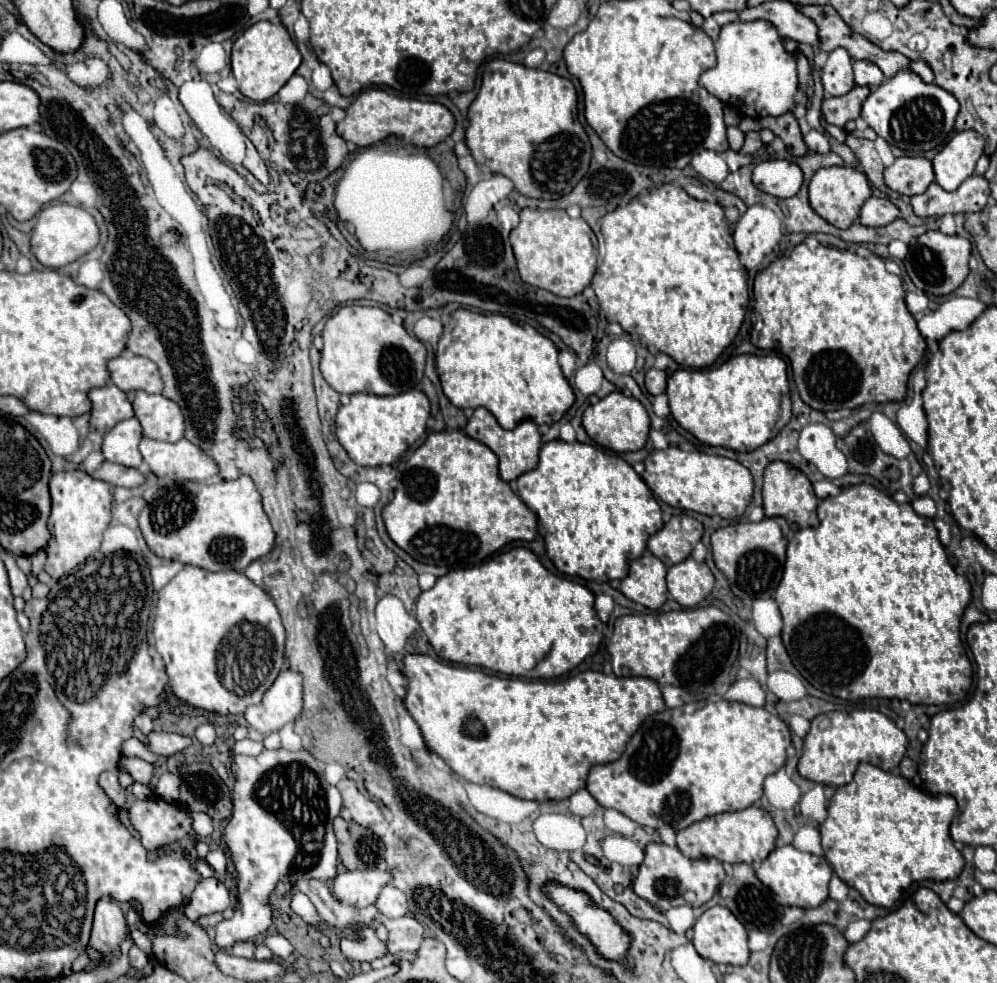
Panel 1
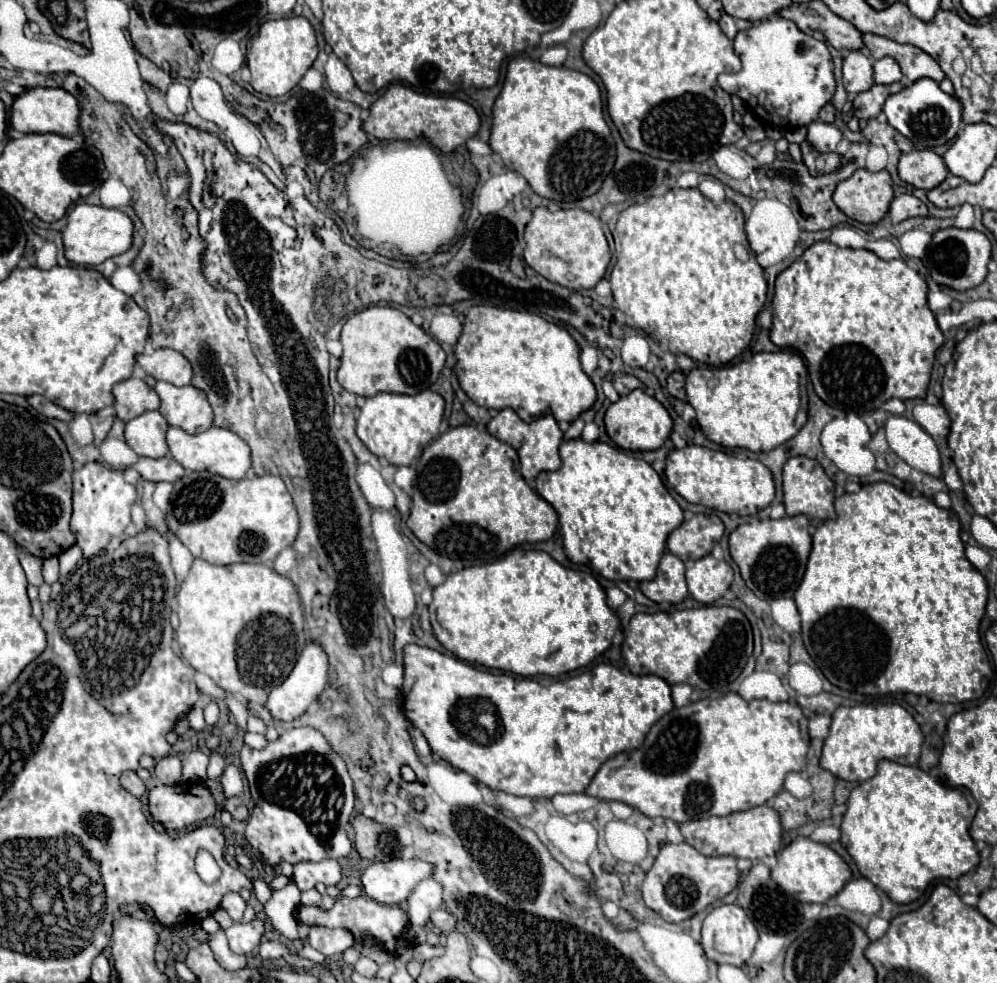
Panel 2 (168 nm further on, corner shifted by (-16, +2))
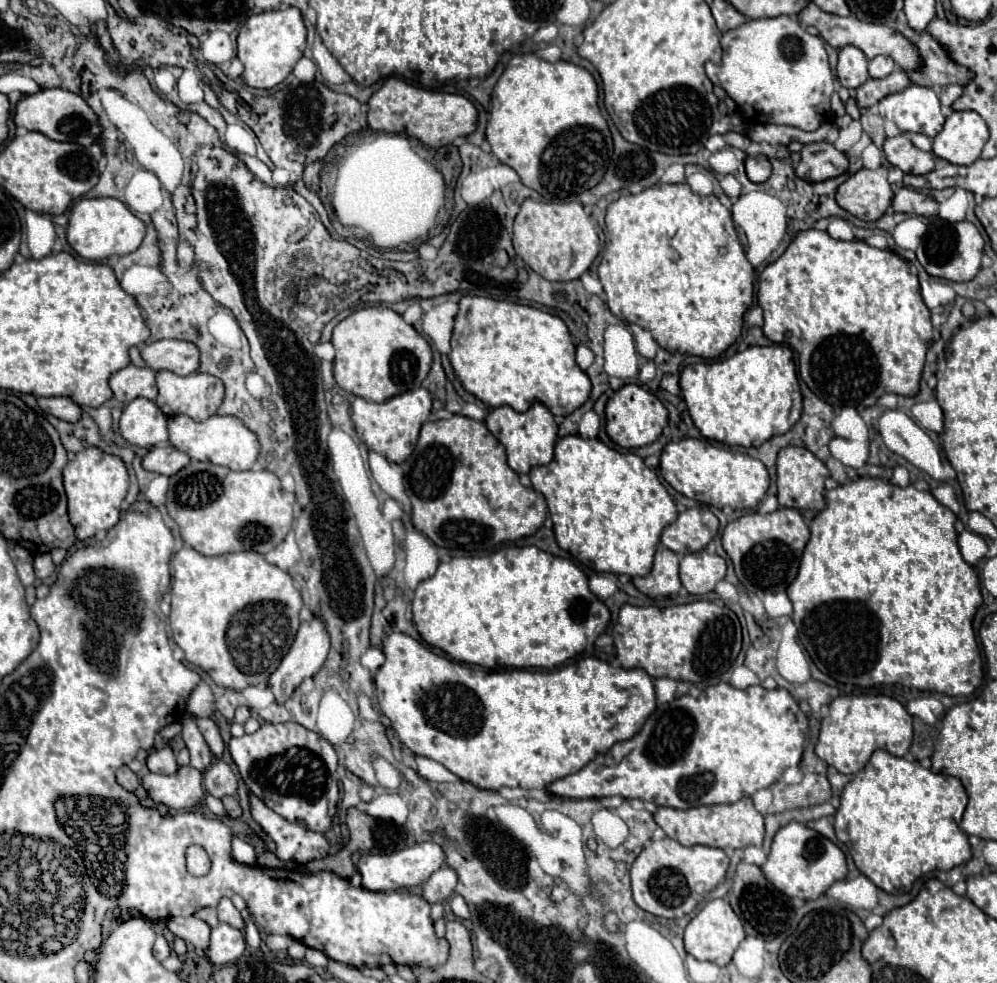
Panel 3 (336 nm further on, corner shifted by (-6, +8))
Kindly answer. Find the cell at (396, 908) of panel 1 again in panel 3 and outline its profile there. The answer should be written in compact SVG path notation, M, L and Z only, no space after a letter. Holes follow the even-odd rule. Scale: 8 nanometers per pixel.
M442 867L438 869L424 885L422 885L422 897L428 903L436 903L436 901L446 901L448 897L454 895L454 887L458 883L458 875L452 867Z

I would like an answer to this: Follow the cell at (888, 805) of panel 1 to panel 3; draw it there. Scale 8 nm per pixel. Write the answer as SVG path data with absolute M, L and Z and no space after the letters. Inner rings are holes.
M878 749L872 753L866 767L844 787L840 801L842 805L834 815L836 837L850 849L858 871L886 893L908 893L918 877L934 869L948 871L972 857L968 835L958 827L968 795L962 781L956 777L934 773L924 769L918 761L908 761Z

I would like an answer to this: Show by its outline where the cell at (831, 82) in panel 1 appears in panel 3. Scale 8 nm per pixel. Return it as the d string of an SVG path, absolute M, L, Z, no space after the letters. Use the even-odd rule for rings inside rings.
M844 47L840 49L836 75L846 89L858 89L870 75L868 75L868 59L858 47Z

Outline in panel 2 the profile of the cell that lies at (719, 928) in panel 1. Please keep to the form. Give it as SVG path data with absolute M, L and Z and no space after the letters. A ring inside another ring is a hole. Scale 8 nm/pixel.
M720 905L720 907L714 907L708 913L708 917L704 919L702 941L700 943L706 951L706 957L716 961L718 965L730 963L730 965L742 967L754 953L754 947L758 943L758 931L756 931L754 923L748 919L748 915L742 911L742 907L738 907L738 905Z

